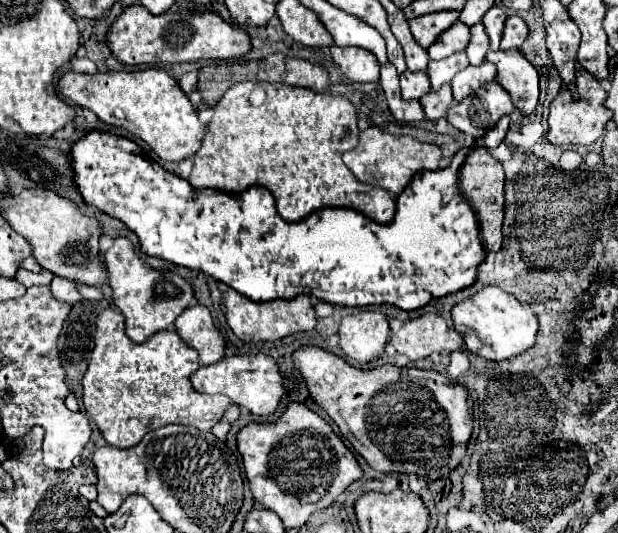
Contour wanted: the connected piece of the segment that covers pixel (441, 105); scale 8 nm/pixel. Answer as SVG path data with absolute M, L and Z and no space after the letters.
M444 84L440 90L430 90L428 94L424 94L420 98L420 104L426 112L426 118L428 120L438 120L438 118L444 118L448 108L452 106L452 88L450 84Z

